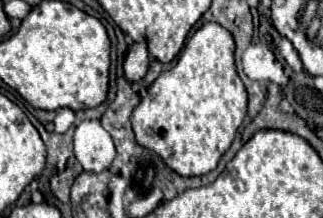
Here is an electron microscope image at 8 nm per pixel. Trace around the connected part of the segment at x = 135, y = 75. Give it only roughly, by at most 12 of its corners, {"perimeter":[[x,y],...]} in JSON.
{"perimeter":[[133,43],[125,57],[125,77],[139,81],[149,69],[147,43]]}

